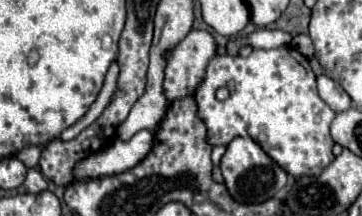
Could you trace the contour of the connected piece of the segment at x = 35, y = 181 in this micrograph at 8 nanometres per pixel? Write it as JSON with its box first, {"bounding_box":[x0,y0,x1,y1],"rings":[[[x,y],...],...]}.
{"bounding_box":[19,168,47,194],"rings":[[[29,168],[27,178],[25,178],[23,186],[19,188],[19,192],[23,194],[23,192],[43,192],[43,190],[47,190],[45,176],[37,168]]]}

